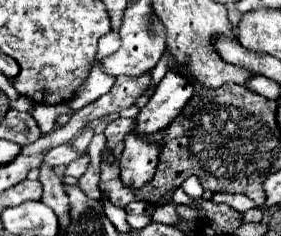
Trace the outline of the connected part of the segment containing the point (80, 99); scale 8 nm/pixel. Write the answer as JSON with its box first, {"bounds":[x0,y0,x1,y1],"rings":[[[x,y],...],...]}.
{"bounds":[68,62,116,110],"rings":[[[94,62],[88,80],[80,86],[80,90],[78,90],[78,92],[74,94],[74,98],[68,102],[68,106],[70,106],[72,110],[84,108],[86,104],[90,104],[90,102],[94,102],[96,98],[104,96],[114,82],[116,82],[116,78],[112,78],[110,74],[104,74],[102,62]]]}

